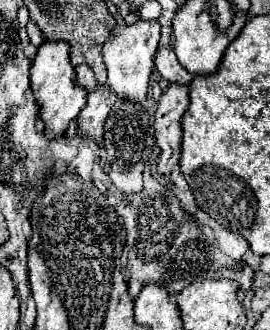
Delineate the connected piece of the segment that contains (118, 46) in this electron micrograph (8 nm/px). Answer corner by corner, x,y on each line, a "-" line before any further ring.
139,20
133,26
127,28
115,28
113,34
117,34
115,38
107,40
103,46
103,60
107,66
107,86
121,98
121,100
129,100
135,104
141,104
147,100
147,88
149,88
149,78
151,78
151,70
155,66
153,58
159,46
159,22
151,20
151,22
143,22

